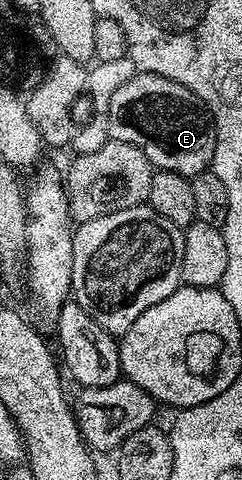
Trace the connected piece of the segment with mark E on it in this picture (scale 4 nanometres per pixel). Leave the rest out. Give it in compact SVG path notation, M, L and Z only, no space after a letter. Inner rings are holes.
M136 72L109 100L107 136L141 148L155 170L177 172L192 179L208 169L213 160L215 119L189 88L160 74Z

